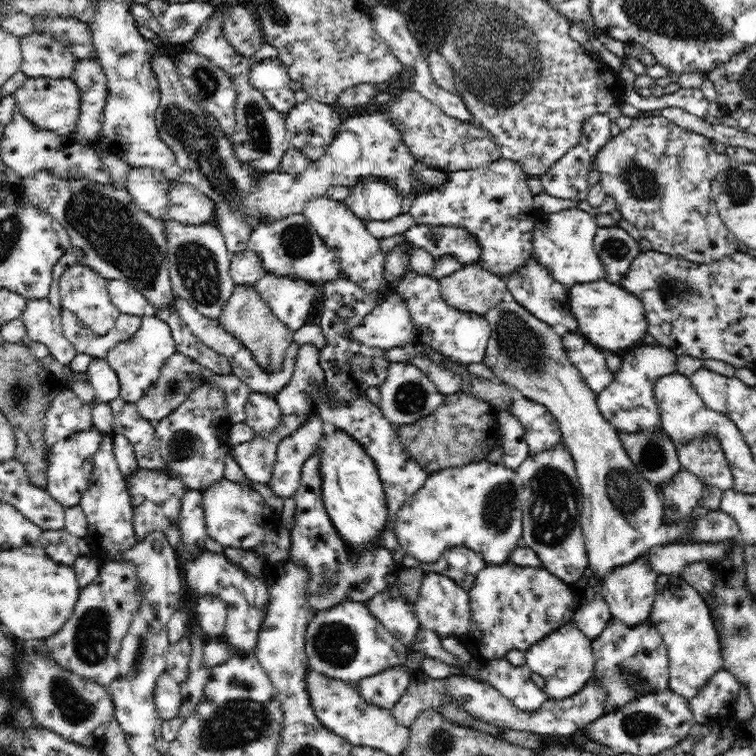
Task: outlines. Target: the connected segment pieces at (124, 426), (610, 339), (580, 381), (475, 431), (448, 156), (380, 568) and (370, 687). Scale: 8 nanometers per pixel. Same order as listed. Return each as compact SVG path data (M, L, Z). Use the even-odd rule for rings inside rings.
M121 397L108 403L114 414L113 431L125 437L132 447L138 467L144 470L162 470L168 473L166 462L159 454L155 441L155 423L140 417L137 406Z
M608 279L596 280L596 282L586 284L576 284L569 287L568 298L570 299L570 310L574 313L578 323L577 332L582 333L584 338L595 347L620 355L629 349L634 349L643 344L644 335L648 333L648 323L646 322L642 301L619 284Z
M515 300L498 302L485 314L491 326L491 335L486 345L482 364L485 364L495 376L495 381L510 384L522 392L529 401L540 404L552 413L558 422L562 439L570 455L573 456L576 473L583 492L583 508L579 522L583 530L587 559L592 573L603 582L603 578L616 567L630 564L640 555L648 555L649 550L658 545L672 543L723 543L739 536L736 519L722 509L707 510L704 505L696 504L689 516L678 522L667 522L664 518L661 497L652 482L636 469L633 460L622 447L619 434L600 413L597 405L597 393L588 387L582 373L570 362L566 349L559 336L549 324L530 314Z
M460 390L443 396L442 404L430 416L409 425L399 425L396 432L411 458L426 473L432 474L486 459L500 438L497 414L487 401Z
M417 90L402 92L387 113L410 153L431 169L449 173L482 167L503 157L494 137L478 122L462 122L448 116Z
M315 453L303 465L301 484L293 496L296 499L296 516L290 530L290 559L308 571L306 599L314 614L342 601L365 603L386 587L396 586L398 573L403 567L393 558L393 553L382 546L377 545L362 553L354 553L350 547L346 547L325 511L320 462L320 454Z
M402 665L387 668L354 684L364 700L386 710L408 690L411 676Z

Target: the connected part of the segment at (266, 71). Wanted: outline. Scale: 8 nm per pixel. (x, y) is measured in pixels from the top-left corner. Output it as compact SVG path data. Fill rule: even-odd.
M278 57L262 60L255 65L251 66L250 84L263 92L274 110L285 116L297 103L287 69Z

